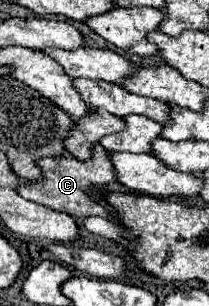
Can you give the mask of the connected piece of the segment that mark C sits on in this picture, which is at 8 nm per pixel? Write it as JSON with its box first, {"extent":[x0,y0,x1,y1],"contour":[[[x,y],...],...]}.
{"extent":[18,144,118,220],"contour":[[[102,144],[94,146],[92,160],[80,162],[72,156],[68,156],[68,158],[46,158],[46,160],[40,160],[38,166],[44,172],[44,180],[26,182],[18,190],[26,200],[44,204],[44,206],[58,210],[58,212],[66,212],[66,214],[74,216],[76,220],[84,220],[88,216],[104,216],[104,218],[112,216],[106,202],[94,198],[94,188],[106,188],[106,186],[118,182],[118,174],[114,170],[114,164],[110,162],[110,152]]]}

